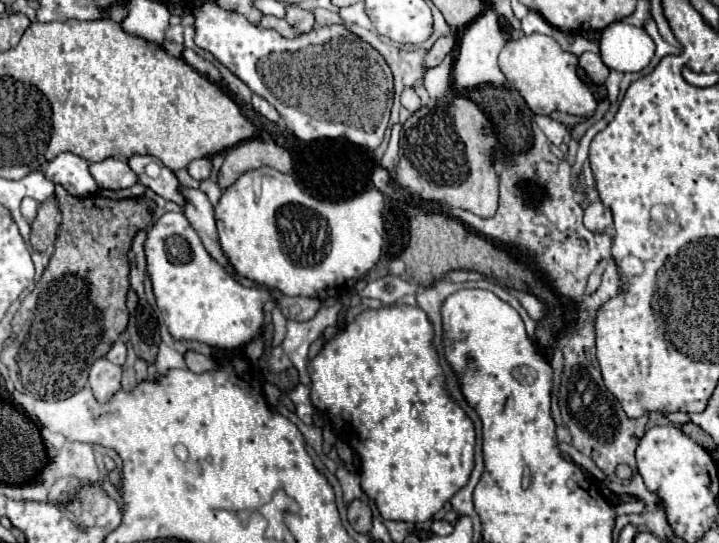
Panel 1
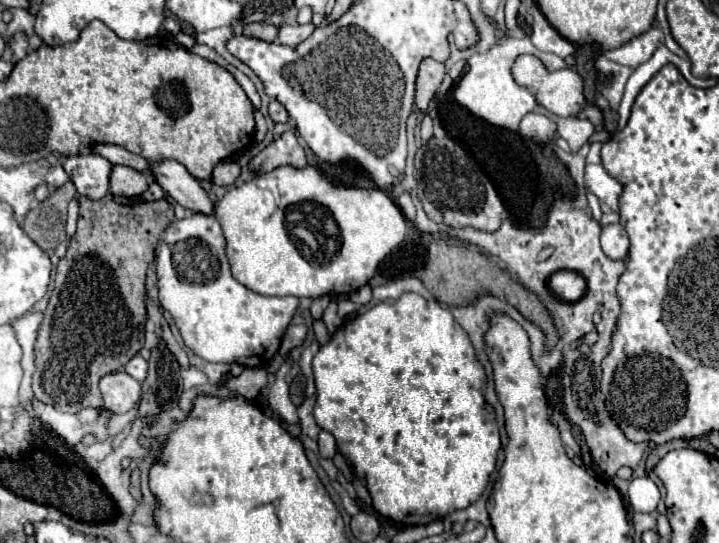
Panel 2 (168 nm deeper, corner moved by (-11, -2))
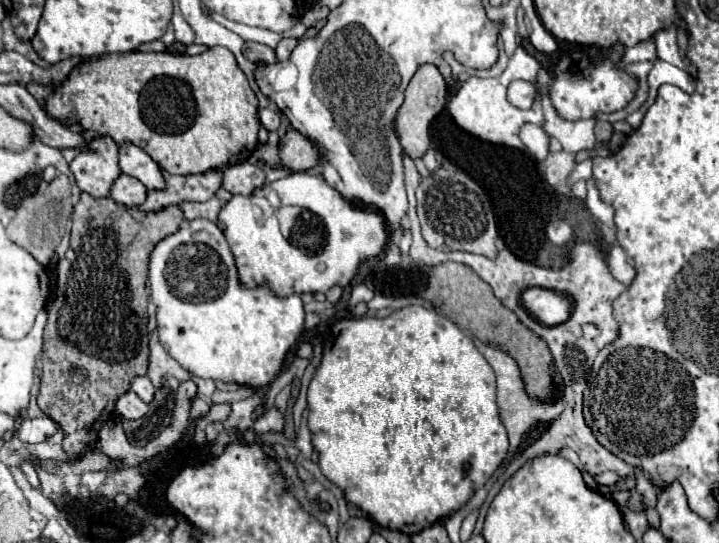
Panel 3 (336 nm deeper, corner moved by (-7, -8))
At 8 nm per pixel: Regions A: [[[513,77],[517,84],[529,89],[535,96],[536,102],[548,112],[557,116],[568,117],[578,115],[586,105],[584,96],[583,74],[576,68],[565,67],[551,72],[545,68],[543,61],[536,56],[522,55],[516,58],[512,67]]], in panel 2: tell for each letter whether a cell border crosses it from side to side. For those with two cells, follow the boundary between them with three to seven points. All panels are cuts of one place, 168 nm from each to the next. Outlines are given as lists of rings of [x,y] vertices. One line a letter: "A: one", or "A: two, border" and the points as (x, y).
A: one

